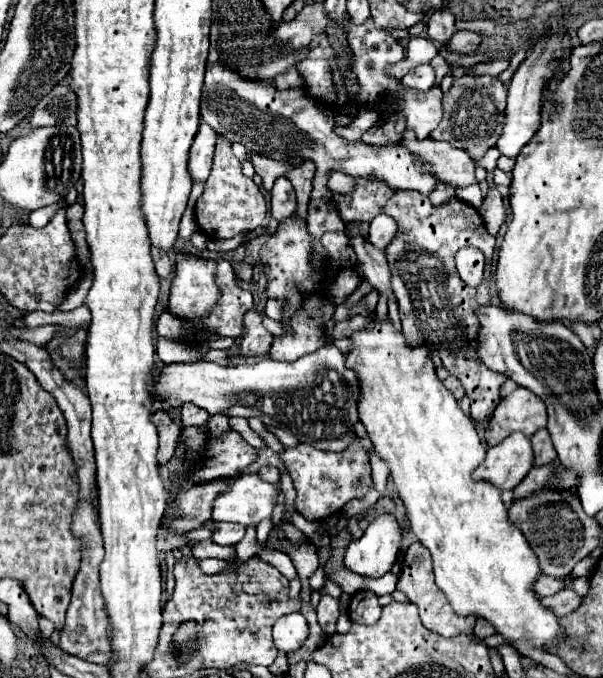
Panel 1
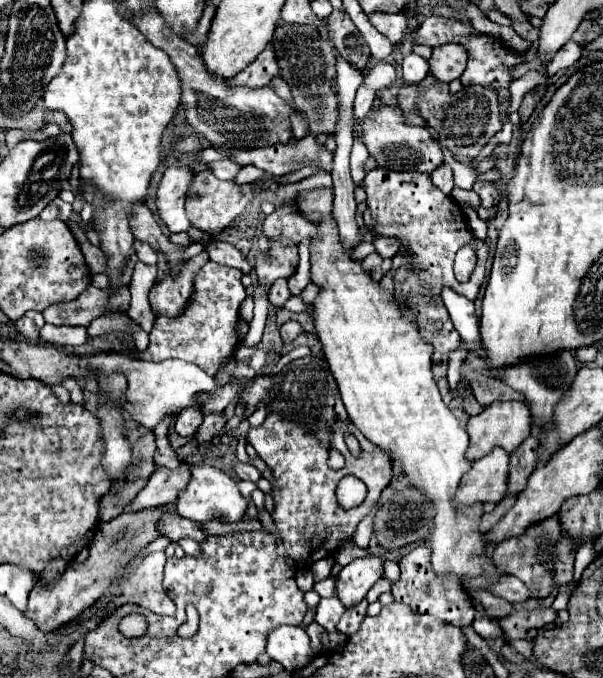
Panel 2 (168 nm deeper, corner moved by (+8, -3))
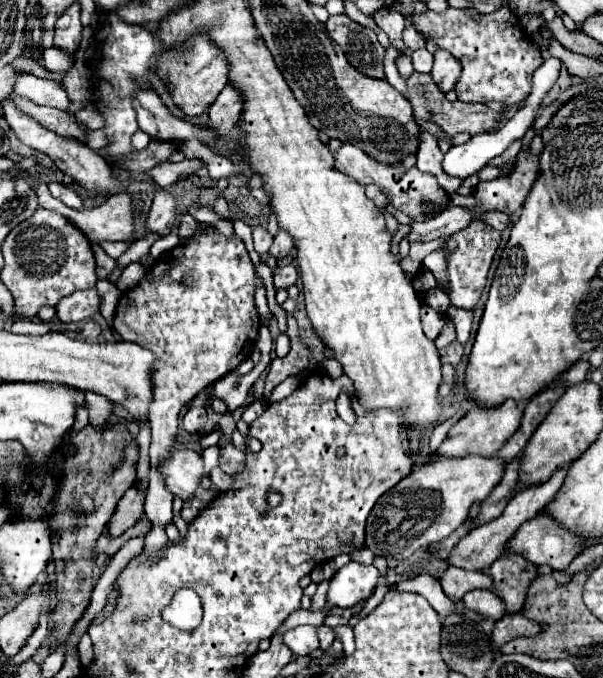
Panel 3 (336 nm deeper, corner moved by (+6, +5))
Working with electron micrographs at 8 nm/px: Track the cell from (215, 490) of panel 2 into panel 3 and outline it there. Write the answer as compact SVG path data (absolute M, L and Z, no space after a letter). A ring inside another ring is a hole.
M185 447L175 449L173 455L169 455L169 461L165 459L163 475L169 491L181 501L189 501L201 487L201 479L205 477L201 453Z

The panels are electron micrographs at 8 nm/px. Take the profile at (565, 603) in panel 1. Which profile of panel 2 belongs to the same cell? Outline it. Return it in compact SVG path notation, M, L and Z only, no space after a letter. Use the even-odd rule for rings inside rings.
M533 609L533 611L511 611L511 615L505 615L499 625L503 629L503 635L513 639L525 639L529 629L541 629L557 619L555 611L549 609Z

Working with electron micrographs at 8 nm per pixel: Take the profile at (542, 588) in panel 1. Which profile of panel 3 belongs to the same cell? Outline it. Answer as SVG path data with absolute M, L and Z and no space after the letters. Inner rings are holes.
M447 567L445 575L441 577L441 587L447 597L461 599L467 591L473 589L487 589L495 591L493 577L485 571L465 571L459 567Z

